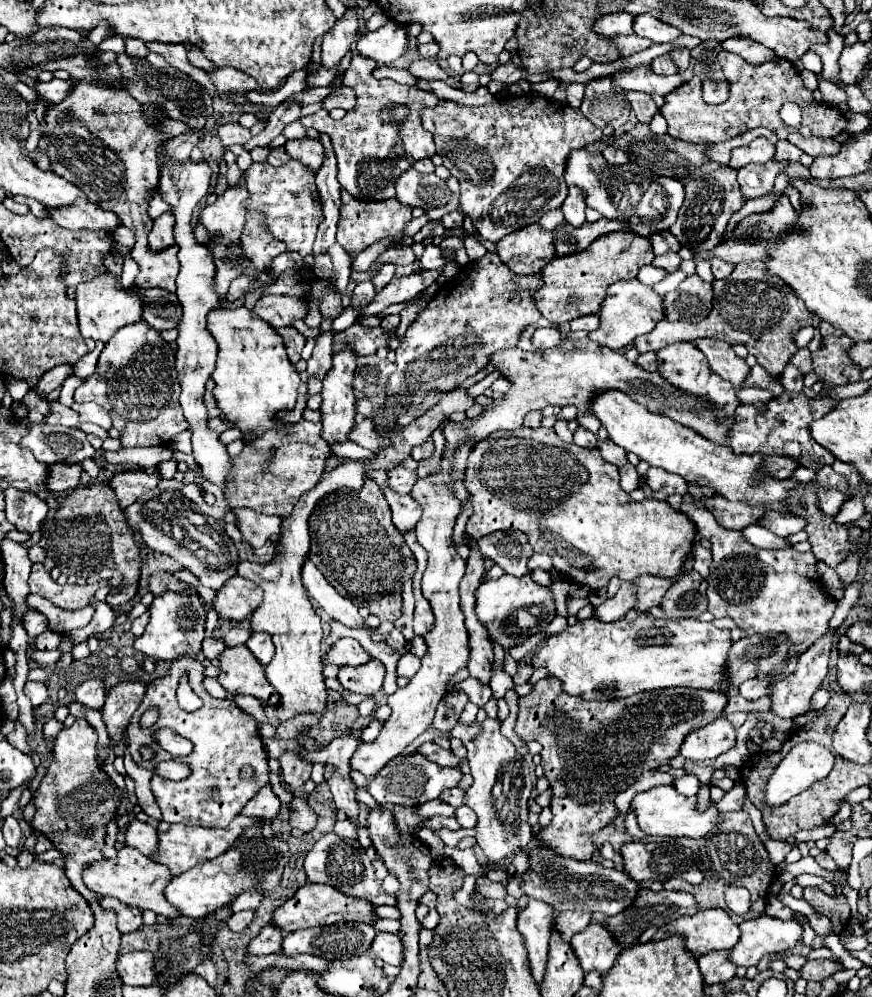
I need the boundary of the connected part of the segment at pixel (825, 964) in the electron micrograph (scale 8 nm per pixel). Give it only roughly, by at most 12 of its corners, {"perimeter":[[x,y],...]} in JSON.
{"perimeter":[[827,959],[807,961],[799,969],[805,981],[823,981],[841,969]]}

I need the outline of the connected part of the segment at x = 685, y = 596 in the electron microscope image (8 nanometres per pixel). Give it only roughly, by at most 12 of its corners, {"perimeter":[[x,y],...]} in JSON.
{"perimeter":[[685,573],[665,593],[669,619],[707,611],[707,581]]}

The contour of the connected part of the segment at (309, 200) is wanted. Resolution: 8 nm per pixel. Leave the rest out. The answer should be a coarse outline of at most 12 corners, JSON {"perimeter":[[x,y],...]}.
{"perimeter":[[299,161],[253,163],[247,209],[269,233],[311,255],[321,205]]}

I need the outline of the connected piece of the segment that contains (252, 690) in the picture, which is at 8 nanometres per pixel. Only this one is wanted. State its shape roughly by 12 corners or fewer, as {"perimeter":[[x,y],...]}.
{"perimeter":[[245,645],[225,647],[217,681],[231,695],[279,703]]}

